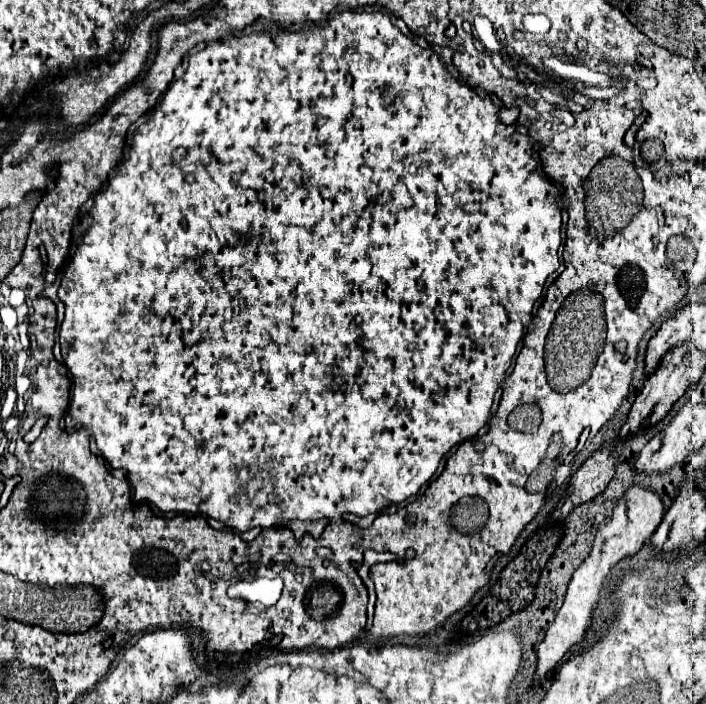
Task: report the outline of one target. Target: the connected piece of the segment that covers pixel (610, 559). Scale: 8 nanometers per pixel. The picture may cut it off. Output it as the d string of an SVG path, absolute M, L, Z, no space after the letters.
M632 484L626 494L622 498L618 498L610 520L598 528L596 538L594 538L594 546L590 556L580 564L580 568L574 572L572 582L568 586L566 592L566 600L556 616L556 622L548 628L544 642L538 648L538 670L536 670L536 680L542 680L550 670L554 670L554 666L564 658L564 654L574 646L580 644L584 640L584 634L588 630L588 624L592 620L592 612L598 604L598 594L600 588L606 582L606 574L610 574L610 570L616 566L616 562L624 556L634 554L652 534L654 530L660 526L664 516L664 506L660 496L650 490L650 488L642 488L638 484Z

